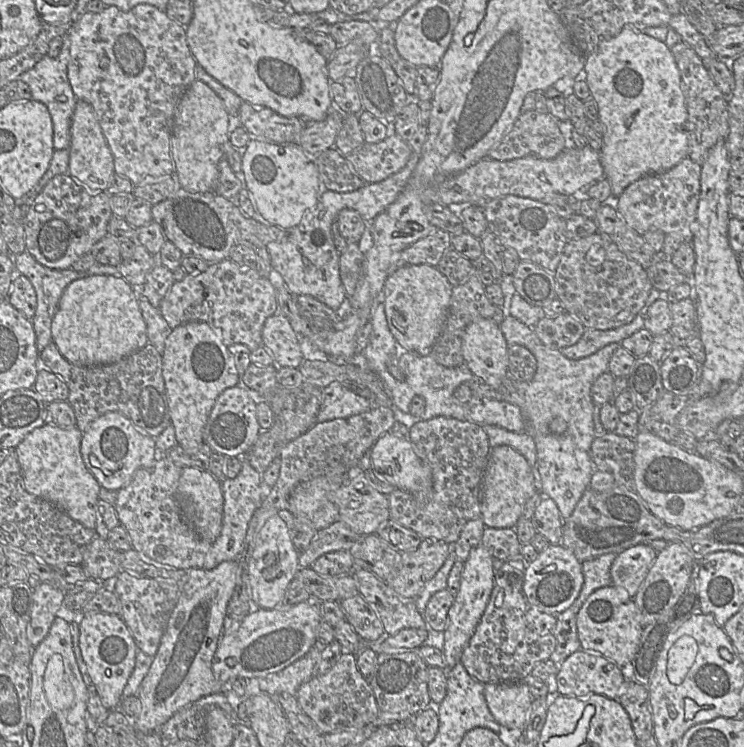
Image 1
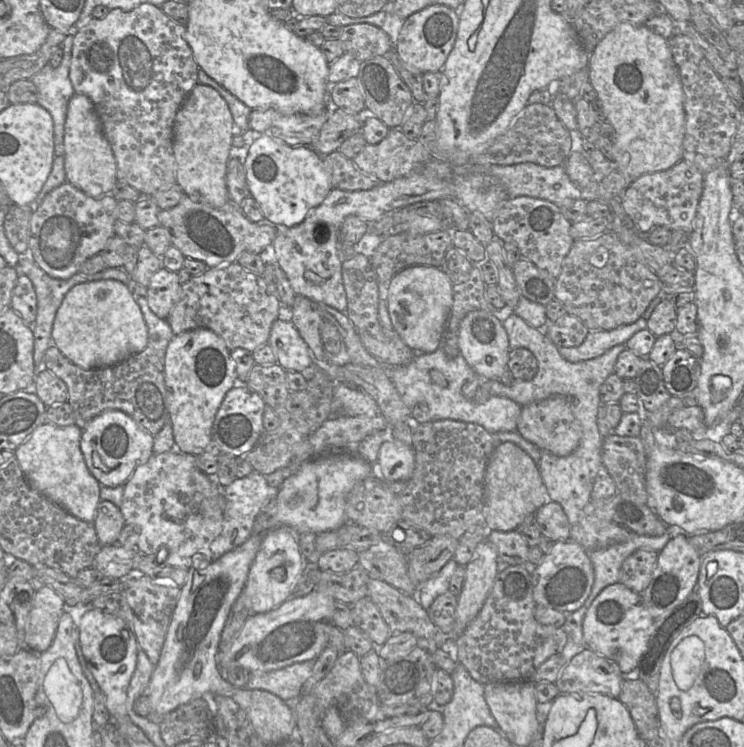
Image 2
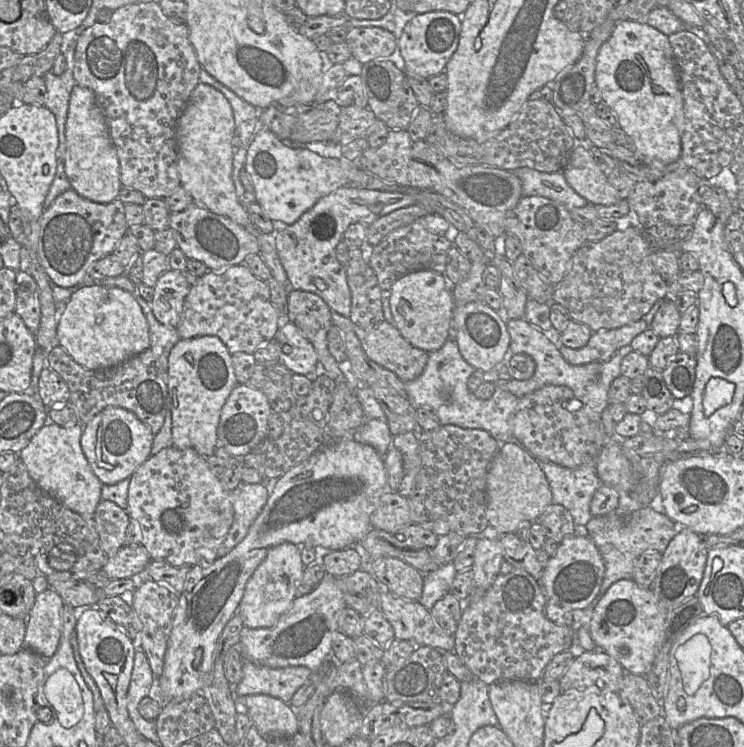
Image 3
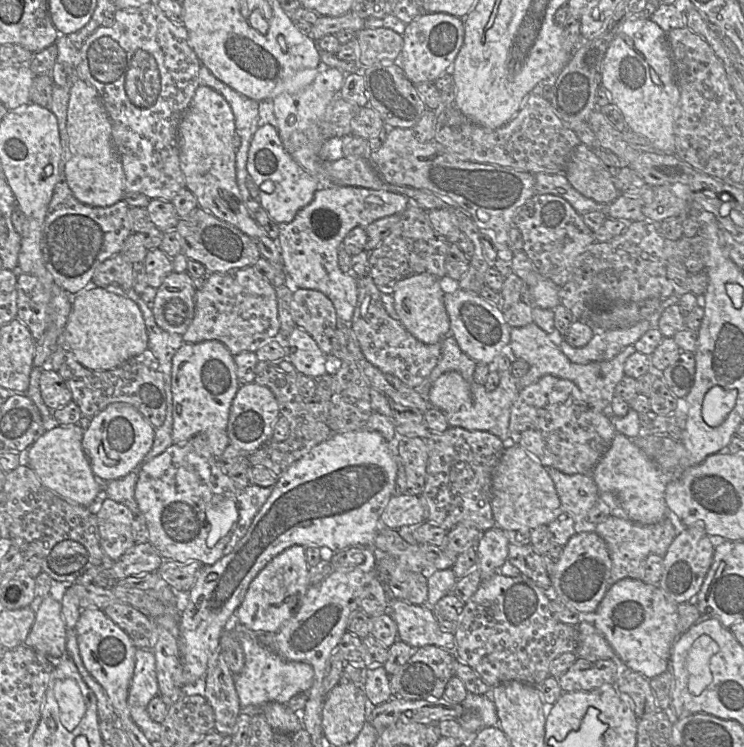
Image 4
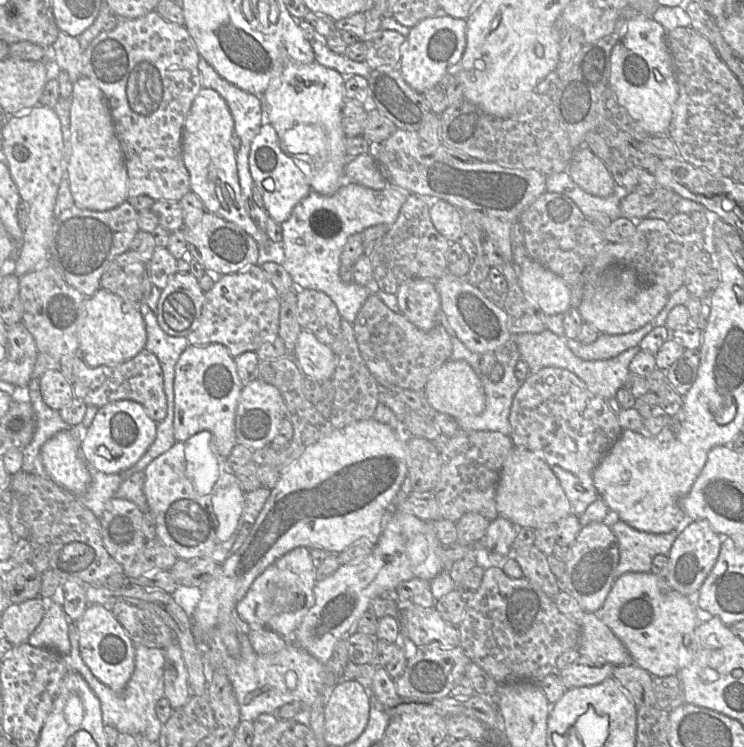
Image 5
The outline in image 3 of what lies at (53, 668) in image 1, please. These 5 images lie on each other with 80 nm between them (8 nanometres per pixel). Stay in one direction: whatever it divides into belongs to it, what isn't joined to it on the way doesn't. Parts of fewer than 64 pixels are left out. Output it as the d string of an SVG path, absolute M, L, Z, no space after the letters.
M59 668L51 674L45 681L44 693L62 727L72 728L81 720L82 694L69 670Z

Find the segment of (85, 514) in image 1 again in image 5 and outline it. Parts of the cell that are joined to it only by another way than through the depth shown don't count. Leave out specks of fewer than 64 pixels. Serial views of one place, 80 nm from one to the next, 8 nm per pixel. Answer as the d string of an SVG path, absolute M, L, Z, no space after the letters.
M81 423L58 432L43 444L40 452L49 478L73 495L83 494L91 483L81 449L85 428Z

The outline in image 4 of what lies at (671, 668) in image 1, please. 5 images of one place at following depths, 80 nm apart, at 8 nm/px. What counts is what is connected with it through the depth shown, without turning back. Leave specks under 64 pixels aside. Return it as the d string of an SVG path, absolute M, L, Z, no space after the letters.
M706 634L698 637L688 654L688 689L691 694L699 695L712 681L709 659L718 651L718 646Z

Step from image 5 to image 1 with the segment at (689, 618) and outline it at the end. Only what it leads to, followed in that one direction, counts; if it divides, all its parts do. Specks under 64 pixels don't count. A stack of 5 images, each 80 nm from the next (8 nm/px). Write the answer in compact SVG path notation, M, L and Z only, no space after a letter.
M609 585L595 590L579 610L576 623L582 649L604 656L619 668L632 661L643 625L633 597L624 588Z

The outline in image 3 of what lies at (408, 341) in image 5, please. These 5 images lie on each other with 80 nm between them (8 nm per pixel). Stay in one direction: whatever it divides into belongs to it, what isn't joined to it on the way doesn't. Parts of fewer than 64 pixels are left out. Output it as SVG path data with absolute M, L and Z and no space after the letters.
M367 255L365 262L348 260L345 269L347 282L351 291L351 311L349 319L352 322L354 331L366 355L375 363L395 373L396 376L403 382L416 379L423 372L429 358L429 353L412 346L402 337L395 325L392 325L385 320L382 310L381 288L374 270L367 262Z

